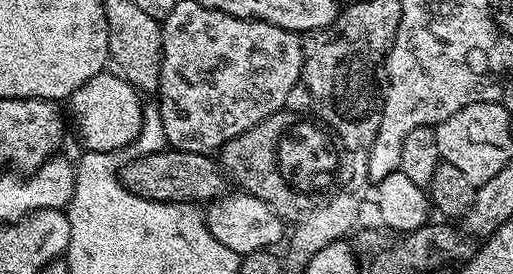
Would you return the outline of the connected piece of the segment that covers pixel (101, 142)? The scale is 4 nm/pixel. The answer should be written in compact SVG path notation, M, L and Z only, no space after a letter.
M105 70L74 90L74 94L66 101L66 112L70 117L71 127L73 124L77 134L84 139L83 147L87 151L120 152L127 144L128 147L135 145L144 117L144 104L141 93L123 76L115 71Z

